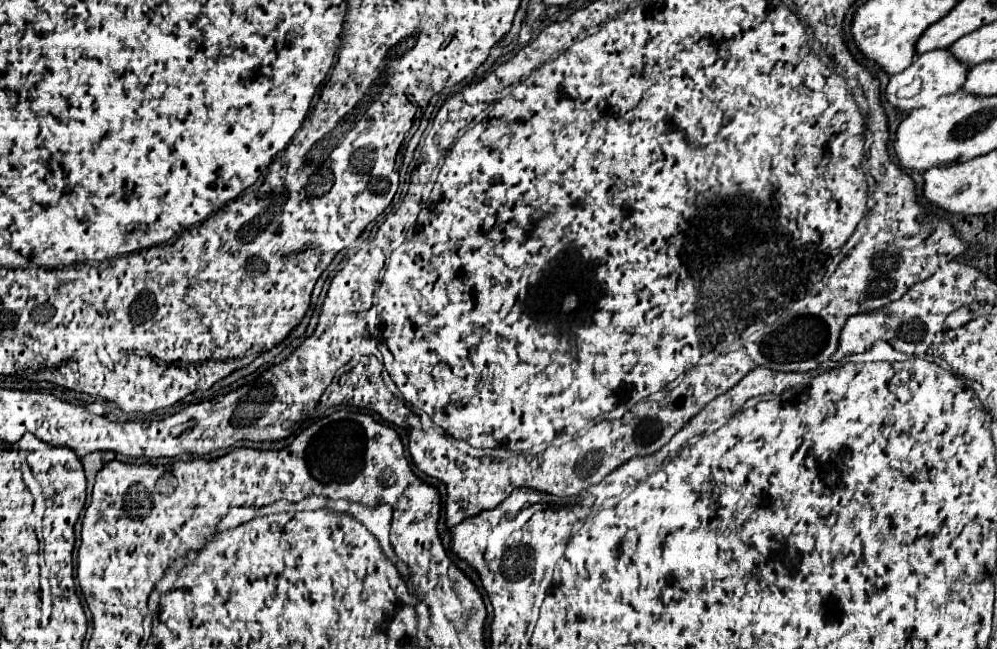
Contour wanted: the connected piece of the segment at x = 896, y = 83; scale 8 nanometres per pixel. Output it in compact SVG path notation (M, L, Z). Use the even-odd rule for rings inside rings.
M947 49L941 51L929 51L925 55L915 57L915 61L901 73L893 75L889 79L889 85L885 89L885 97L887 101L901 109L901 111L913 111L922 107L930 107L933 101L937 101L943 95L951 95L955 91L961 89L961 85L965 83L967 71L965 63L959 63Z

